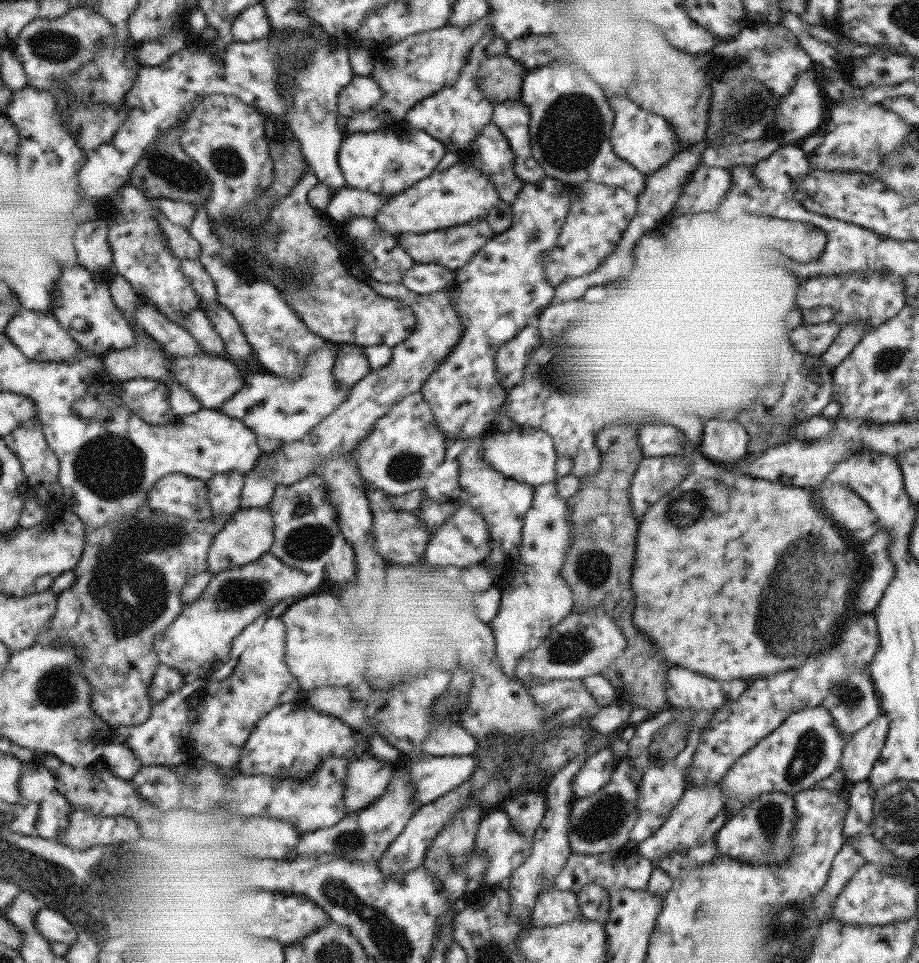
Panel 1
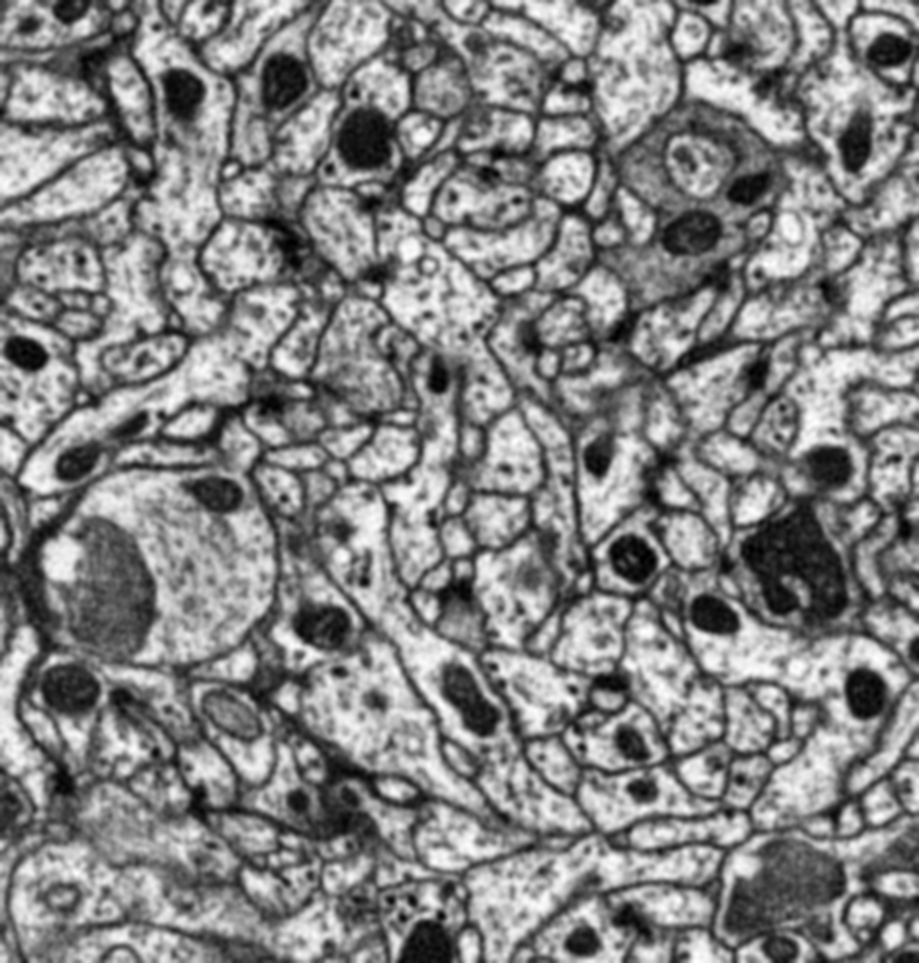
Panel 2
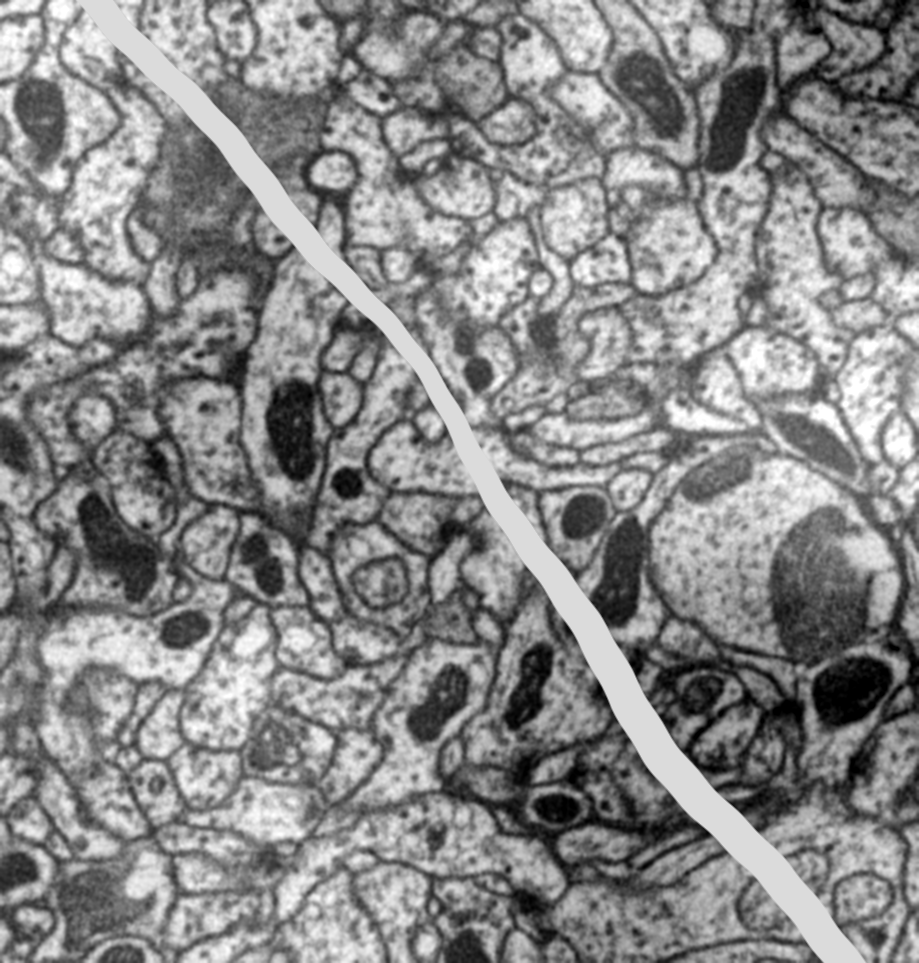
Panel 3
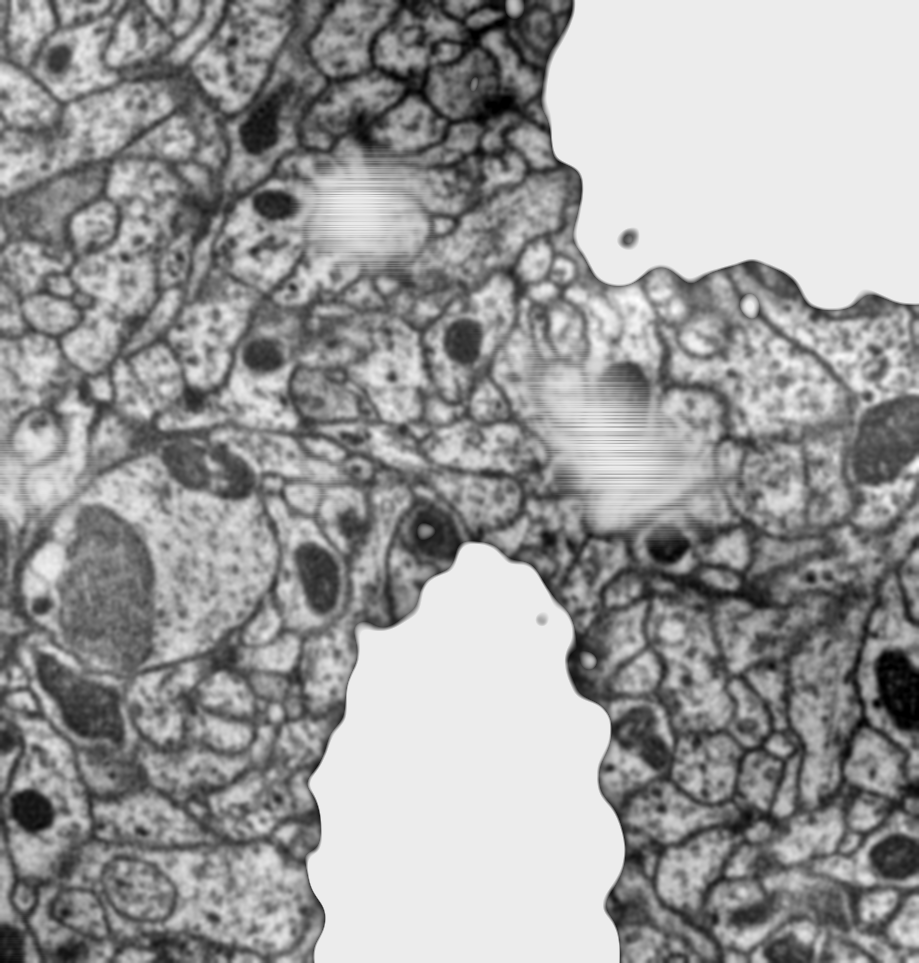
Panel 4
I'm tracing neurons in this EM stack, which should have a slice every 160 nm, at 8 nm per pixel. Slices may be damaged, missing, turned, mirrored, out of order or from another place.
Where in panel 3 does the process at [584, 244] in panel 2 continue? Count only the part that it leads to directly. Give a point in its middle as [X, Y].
[364, 263]

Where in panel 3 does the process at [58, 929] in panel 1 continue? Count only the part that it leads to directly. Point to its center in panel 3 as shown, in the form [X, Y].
[33, 922]

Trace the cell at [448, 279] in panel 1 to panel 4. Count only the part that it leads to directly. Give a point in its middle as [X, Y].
[535, 263]

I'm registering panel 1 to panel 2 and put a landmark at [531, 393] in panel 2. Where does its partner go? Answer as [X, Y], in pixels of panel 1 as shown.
[398, 384]

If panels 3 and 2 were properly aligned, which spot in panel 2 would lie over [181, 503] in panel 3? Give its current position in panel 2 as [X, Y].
[725, 494]

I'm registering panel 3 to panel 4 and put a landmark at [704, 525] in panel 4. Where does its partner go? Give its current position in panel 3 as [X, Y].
[203, 533]

